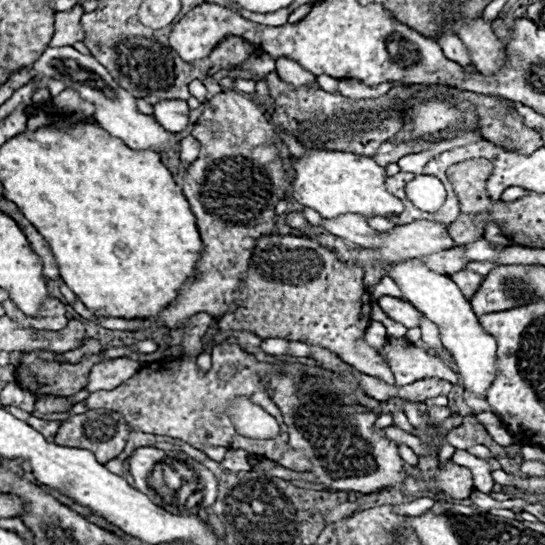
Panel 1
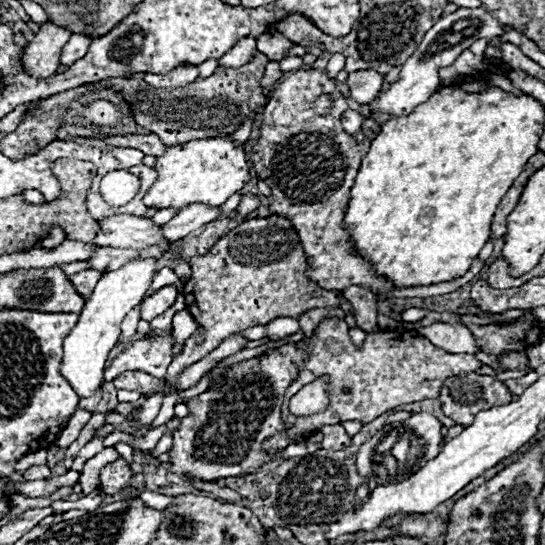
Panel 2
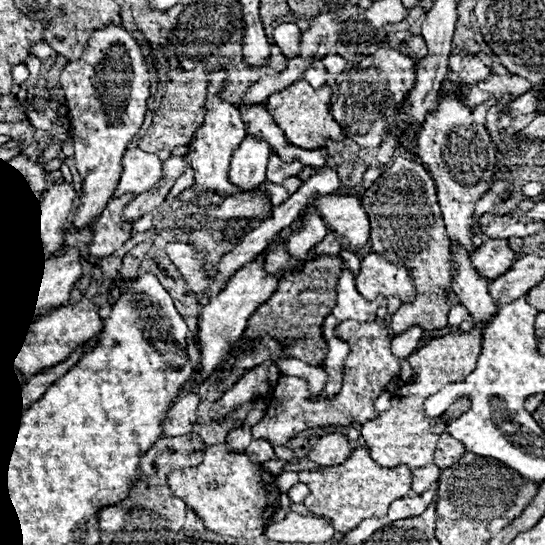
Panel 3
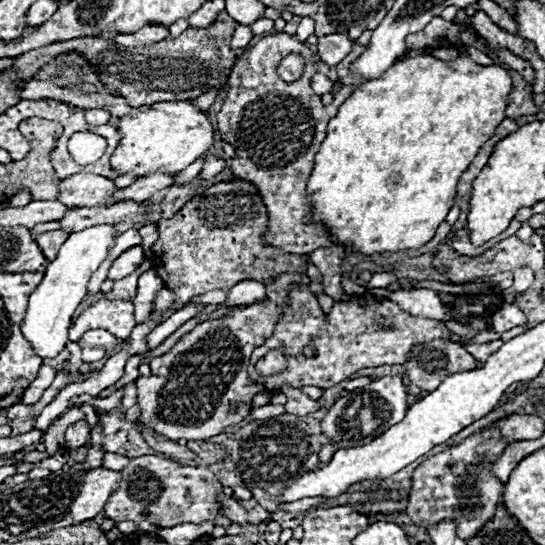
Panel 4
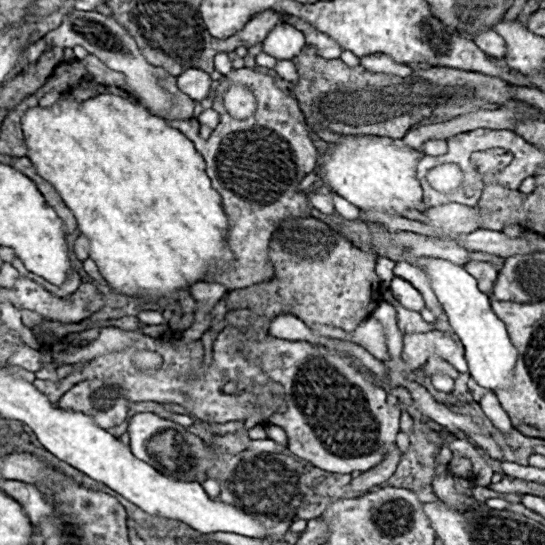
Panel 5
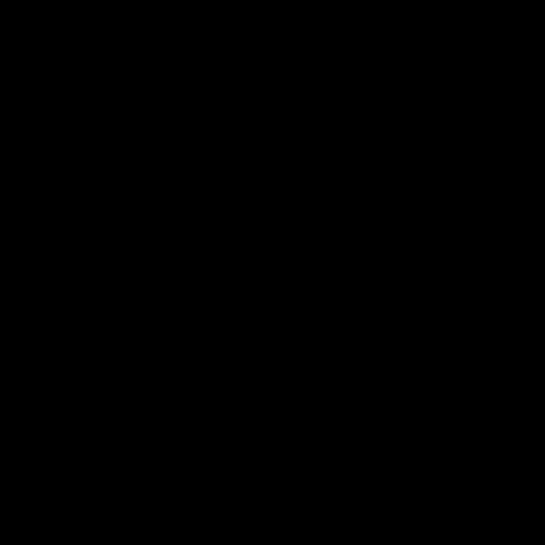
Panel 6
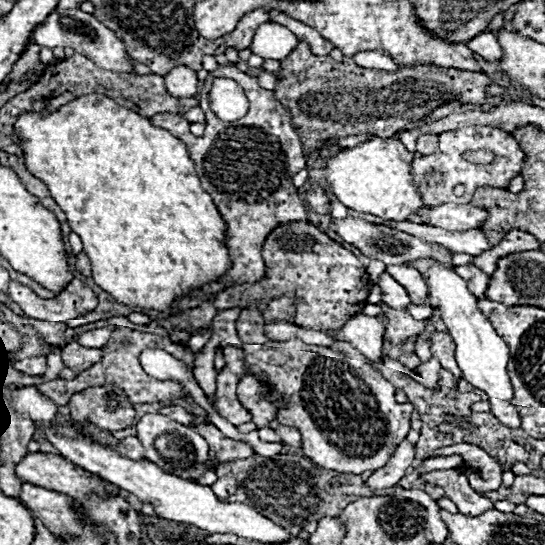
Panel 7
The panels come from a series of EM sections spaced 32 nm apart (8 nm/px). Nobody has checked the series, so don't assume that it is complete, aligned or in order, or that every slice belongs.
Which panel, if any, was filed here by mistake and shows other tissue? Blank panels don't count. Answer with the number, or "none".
3

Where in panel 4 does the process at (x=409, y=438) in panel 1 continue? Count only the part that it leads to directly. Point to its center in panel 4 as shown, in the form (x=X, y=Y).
(x=110, y=401)

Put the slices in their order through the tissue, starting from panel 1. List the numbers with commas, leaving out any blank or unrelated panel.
1, 2, 4, 5, 7

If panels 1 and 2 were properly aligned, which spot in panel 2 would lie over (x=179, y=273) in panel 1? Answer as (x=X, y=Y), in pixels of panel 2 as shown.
(x=372, y=244)

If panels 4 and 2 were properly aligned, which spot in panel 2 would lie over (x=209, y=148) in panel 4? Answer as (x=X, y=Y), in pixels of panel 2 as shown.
(x=242, y=186)

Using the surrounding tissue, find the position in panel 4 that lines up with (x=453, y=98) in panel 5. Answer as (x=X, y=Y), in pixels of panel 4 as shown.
(x=77, y=68)

